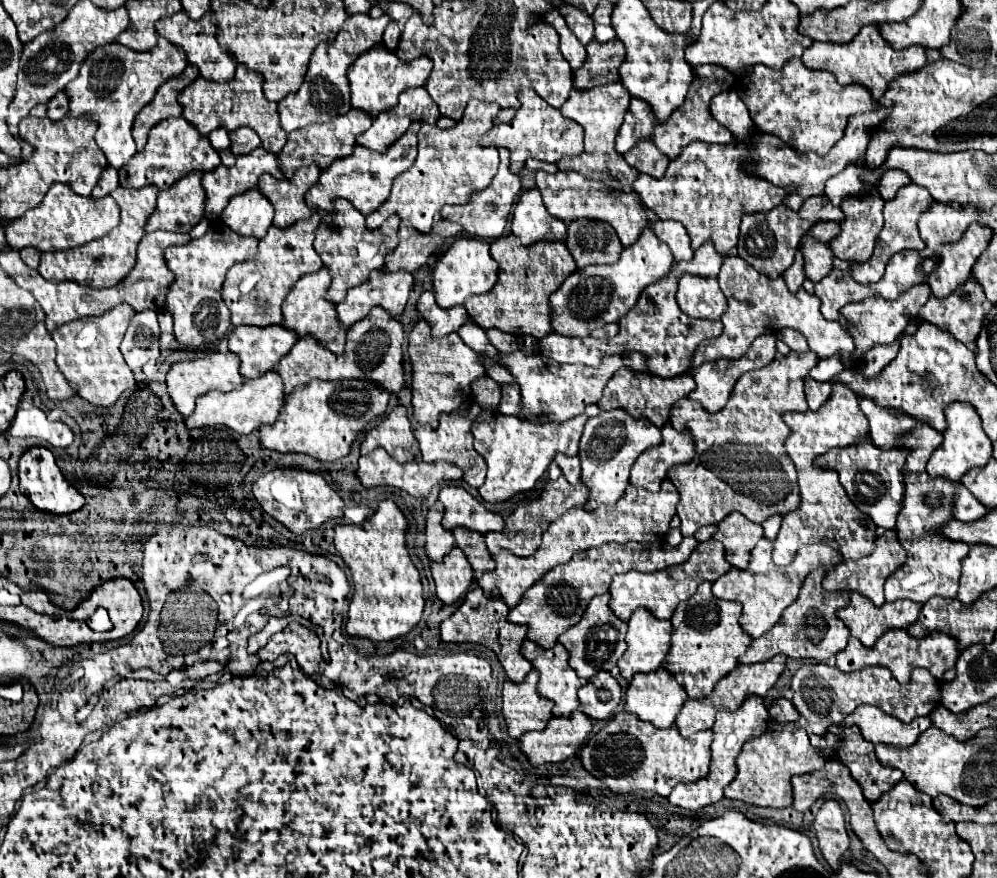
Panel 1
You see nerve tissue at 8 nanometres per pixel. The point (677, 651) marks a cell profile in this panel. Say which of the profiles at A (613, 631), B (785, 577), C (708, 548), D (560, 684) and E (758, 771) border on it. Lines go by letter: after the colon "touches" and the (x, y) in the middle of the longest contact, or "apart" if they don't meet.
A: apart
B: touches (741, 609)
C: touches (689, 596)
D: apart
E: apart

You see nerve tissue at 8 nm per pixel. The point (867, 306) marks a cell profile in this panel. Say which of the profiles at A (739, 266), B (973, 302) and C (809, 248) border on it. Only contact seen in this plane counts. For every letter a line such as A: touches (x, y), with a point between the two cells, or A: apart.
A: touches (852, 340)
B: touches (921, 308)
C: apart

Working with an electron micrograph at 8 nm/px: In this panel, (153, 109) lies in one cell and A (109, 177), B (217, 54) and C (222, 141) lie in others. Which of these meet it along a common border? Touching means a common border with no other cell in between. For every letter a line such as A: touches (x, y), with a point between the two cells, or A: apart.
A: apart
B: touches (196, 66)
C: apart

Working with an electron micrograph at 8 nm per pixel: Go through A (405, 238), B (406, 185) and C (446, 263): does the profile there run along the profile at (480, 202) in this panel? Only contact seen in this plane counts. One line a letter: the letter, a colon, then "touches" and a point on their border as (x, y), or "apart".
A: touches (453, 221)
B: touches (478, 191)
C: touches (477, 237)

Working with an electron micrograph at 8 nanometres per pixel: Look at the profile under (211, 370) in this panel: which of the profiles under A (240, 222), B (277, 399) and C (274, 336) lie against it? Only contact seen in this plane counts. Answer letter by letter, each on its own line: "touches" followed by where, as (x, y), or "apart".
A: apart
B: touches (216, 390)
C: touches (240, 362)

